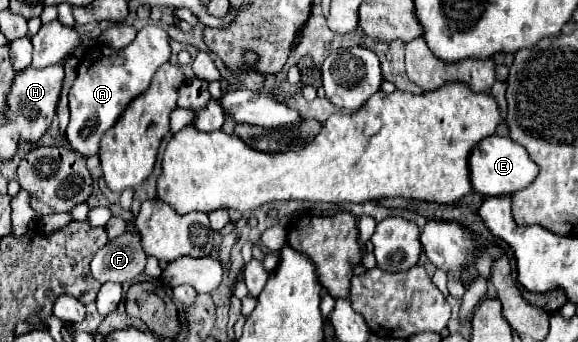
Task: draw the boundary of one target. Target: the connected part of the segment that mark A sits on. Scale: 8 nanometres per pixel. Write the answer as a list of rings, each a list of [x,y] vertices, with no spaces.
[[[145,25],[137,33],[137,37],[121,51],[111,49],[107,45],[91,47],[85,59],[81,61],[77,69],[77,79],[69,91],[71,121],[65,133],[73,151],[77,151],[83,157],[97,155],[101,135],[107,129],[111,129],[111,125],[115,125],[121,111],[129,105],[129,101],[149,87],[153,73],[159,69],[159,65],[167,63],[169,57],[171,57],[169,37],[157,25]]]

